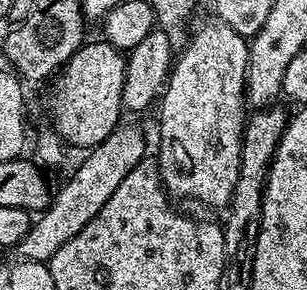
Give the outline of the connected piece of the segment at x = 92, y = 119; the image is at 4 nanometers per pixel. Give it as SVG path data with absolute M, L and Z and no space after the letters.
M107 41L100 43L85 42L69 57L60 68L54 82L60 88L52 99L51 130L55 131L69 148L97 147L110 133L121 126L124 102L122 85L124 84L125 56Z

